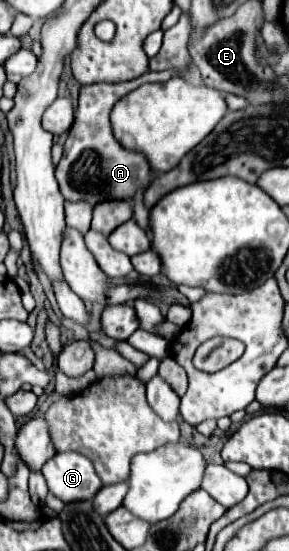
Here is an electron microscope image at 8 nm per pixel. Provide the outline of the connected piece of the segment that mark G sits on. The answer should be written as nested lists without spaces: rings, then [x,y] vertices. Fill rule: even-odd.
[[[57,453],[41,469],[49,493],[63,503],[73,503],[77,499],[93,499],[103,487],[97,477],[93,463],[79,453]]]

